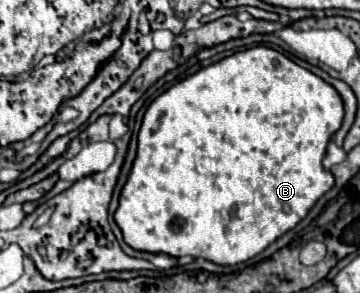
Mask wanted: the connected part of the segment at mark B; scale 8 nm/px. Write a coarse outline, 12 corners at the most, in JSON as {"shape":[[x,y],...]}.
{"shape":[[270,47],[158,95],[114,221],[238,265],[332,189],[324,79]]}

